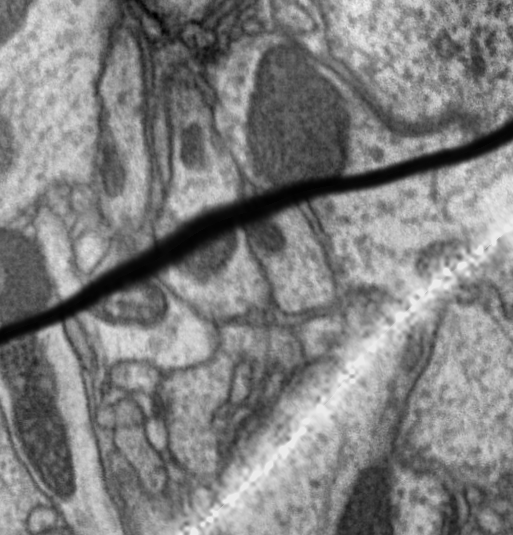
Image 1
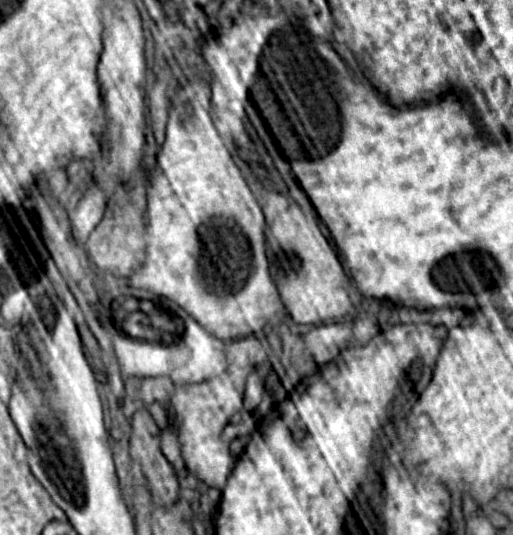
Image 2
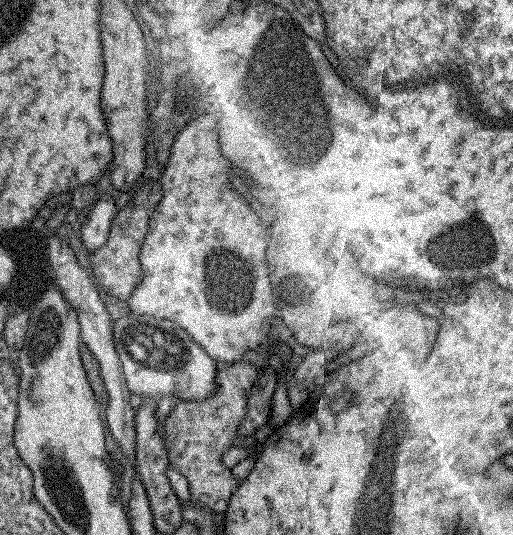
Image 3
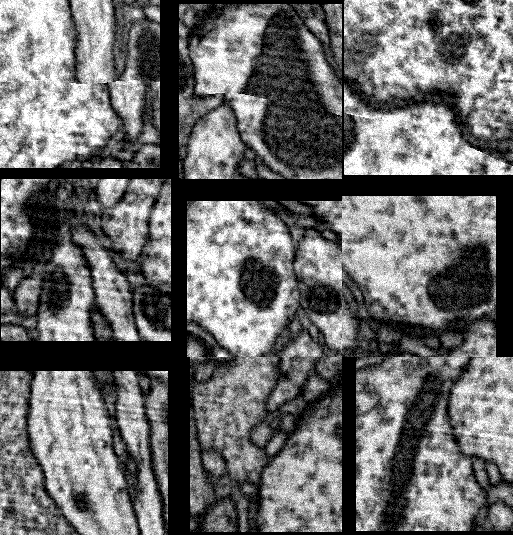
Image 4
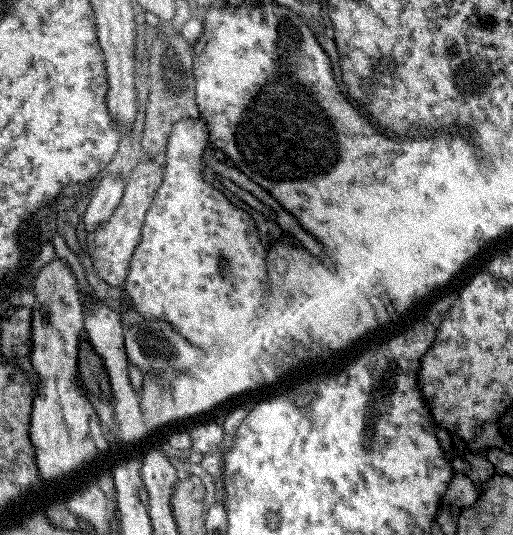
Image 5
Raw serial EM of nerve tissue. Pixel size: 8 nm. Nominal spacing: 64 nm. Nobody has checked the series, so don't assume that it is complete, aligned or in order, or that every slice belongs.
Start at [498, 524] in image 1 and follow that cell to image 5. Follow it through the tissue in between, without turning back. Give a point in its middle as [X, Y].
[462, 492]

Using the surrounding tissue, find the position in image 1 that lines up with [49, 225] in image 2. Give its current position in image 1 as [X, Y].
[51, 253]

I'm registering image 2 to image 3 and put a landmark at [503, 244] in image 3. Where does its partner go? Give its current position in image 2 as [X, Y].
[506, 267]

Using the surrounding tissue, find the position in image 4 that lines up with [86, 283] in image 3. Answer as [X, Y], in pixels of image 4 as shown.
[98, 247]

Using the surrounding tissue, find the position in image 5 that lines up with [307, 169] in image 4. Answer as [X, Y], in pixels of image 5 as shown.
[284, 177]

